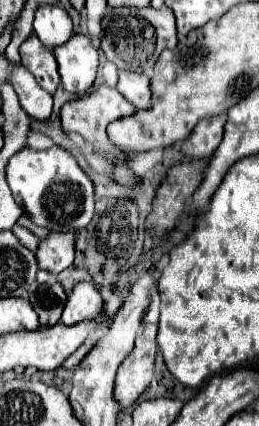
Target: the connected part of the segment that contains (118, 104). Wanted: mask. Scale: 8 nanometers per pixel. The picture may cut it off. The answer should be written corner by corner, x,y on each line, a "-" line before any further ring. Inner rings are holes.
100,85
98,89
88,91
86,95
78,97
78,99
74,99
74,101
64,103
64,107
62,107
62,111
60,111
60,119
62,119
62,127
64,127
66,133
68,133
68,131
80,133
86,141
94,143
94,149
96,149
98,153
106,155
108,159
124,159
126,153
118,151
118,149
108,141
108,137
106,137
106,125
108,125
110,121
114,121
114,119
132,115
134,111
136,111
134,105
130,105
116,89
112,89
112,87
108,87
108,85

